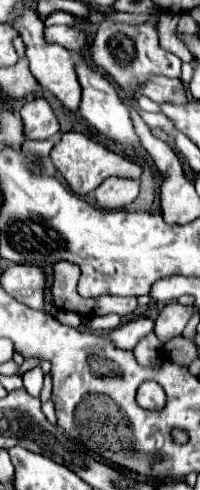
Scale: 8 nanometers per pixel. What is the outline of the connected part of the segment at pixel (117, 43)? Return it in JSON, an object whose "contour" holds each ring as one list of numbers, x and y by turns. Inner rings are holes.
{"contour":[[106,19,100,23,94,43,90,45,90,57,96,65,100,65,106,73,114,77,114,81,134,95,134,89,140,85,140,81,146,81,150,75,166,75,166,77,180,77,180,65,182,61,172,55,170,51,162,49,156,35,156,23,146,21,140,25,126,25,116,23,112,19]]}

